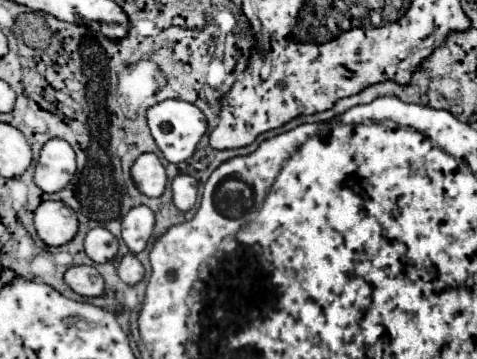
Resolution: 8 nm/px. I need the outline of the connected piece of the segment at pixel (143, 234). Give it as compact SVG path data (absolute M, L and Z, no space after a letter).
M134 206L122 216L122 240L130 252L138 254L146 248L154 228L154 214L148 206Z

